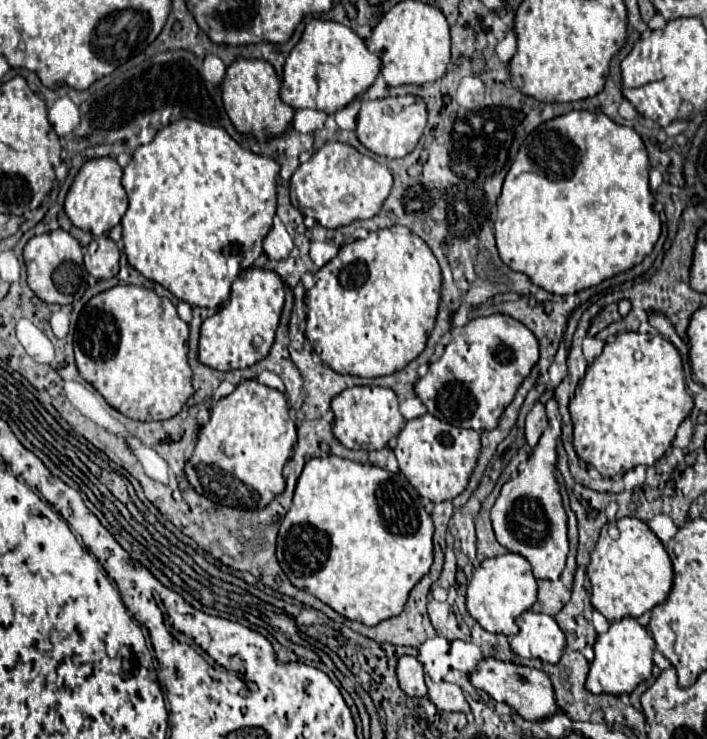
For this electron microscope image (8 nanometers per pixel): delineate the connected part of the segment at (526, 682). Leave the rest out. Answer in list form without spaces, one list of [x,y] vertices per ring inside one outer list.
[[[486,657],[486,659],[480,661],[478,669],[468,675],[468,679],[476,689],[486,691],[492,699],[508,703],[526,721],[540,721],[540,719],[550,717],[550,715],[560,711],[558,705],[556,705],[554,689],[552,689],[548,675],[538,671],[538,669],[530,669],[530,667],[524,667],[524,665],[514,665],[514,663],[506,663],[506,661]]]

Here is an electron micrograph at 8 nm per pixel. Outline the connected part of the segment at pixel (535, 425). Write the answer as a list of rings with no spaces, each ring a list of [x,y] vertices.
[[[536,403],[532,407],[532,411],[526,415],[526,443],[530,447],[536,447],[540,435],[544,433],[548,425],[548,417],[546,417],[546,409],[542,403]]]

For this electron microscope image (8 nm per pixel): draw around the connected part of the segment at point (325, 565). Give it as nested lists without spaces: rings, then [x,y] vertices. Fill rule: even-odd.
[[[328,455],[328,457],[318,457],[318,459],[310,459],[304,465],[302,475],[298,477],[296,483],[296,491],[294,491],[294,501],[284,517],[284,521],[280,523],[280,533],[278,533],[278,561],[282,571],[286,573],[286,577],[292,581],[294,587],[298,589],[306,589],[308,593],[312,593],[314,597],[318,597],[322,603],[330,605],[336,613],[352,619],[352,621],[360,621],[364,625],[378,625],[384,619],[396,617],[406,603],[406,597],[410,593],[410,589],[430,571],[432,565],[432,533],[434,533],[434,525],[430,515],[426,513],[418,491],[410,485],[410,481],[402,475],[402,473],[390,473],[382,467],[376,465],[362,465],[350,459],[342,459],[336,455]]]

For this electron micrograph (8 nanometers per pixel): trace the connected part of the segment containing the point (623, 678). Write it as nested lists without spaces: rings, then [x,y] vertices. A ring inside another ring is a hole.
[[[634,617],[614,621],[606,633],[598,635],[594,643],[594,661],[590,663],[586,689],[590,693],[610,693],[610,695],[632,693],[642,681],[646,681],[652,675],[654,647],[656,643],[652,635]]]

